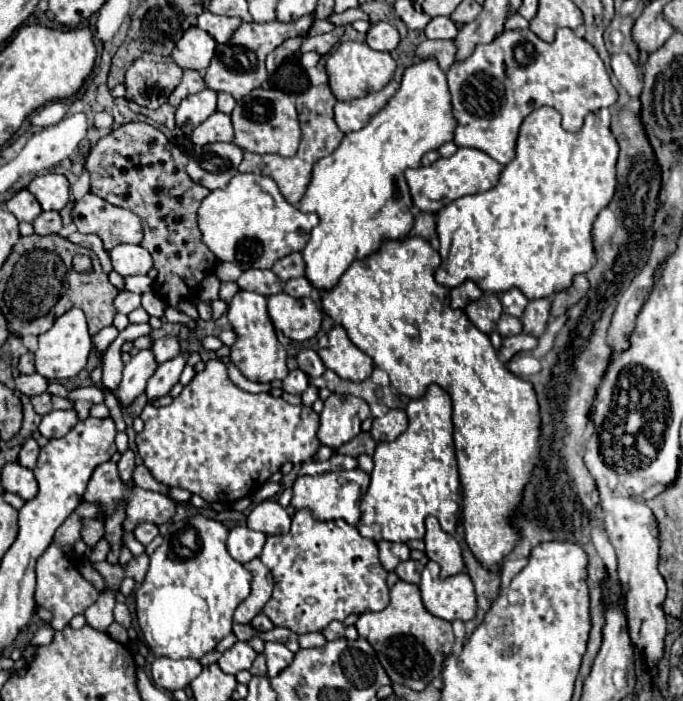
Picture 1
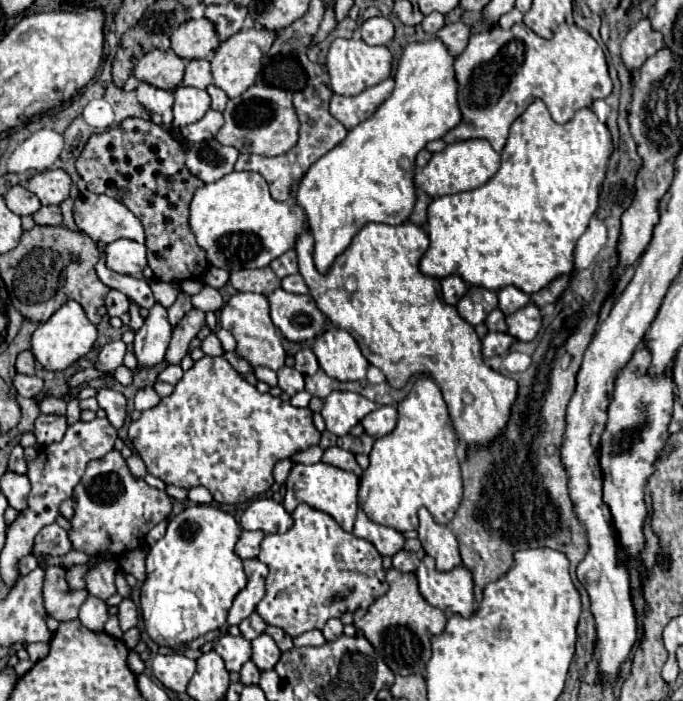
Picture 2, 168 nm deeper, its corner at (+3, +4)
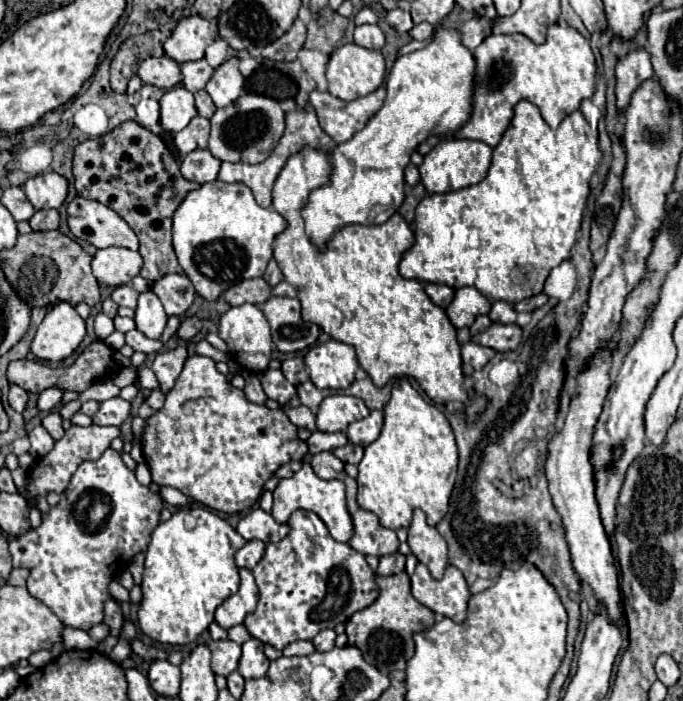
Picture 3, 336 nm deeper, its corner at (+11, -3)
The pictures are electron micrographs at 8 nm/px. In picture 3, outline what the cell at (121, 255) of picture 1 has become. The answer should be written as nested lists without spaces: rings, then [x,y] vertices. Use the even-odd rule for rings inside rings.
[[[102,248],[94,254],[92,272],[100,286],[116,288],[130,284],[142,268],[142,256],[128,248]]]

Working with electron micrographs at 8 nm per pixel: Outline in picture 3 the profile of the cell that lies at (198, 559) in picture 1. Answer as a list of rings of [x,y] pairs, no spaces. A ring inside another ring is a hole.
[[[204,506],[182,508],[174,512],[170,520],[160,522],[152,532],[152,540],[146,552],[146,566],[142,580],[144,598],[138,610],[140,630],[148,638],[162,644],[182,646],[194,642],[214,620],[214,610],[238,590],[240,576],[238,576],[238,566],[234,562],[234,554],[244,544],[246,540],[224,518],[220,518],[218,514],[214,514]]]

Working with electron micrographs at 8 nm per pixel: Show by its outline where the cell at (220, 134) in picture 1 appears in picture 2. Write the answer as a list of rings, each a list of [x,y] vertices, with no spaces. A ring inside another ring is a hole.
[[[210,109],[210,111],[206,111],[206,115],[200,121],[184,127],[184,137],[188,141],[206,141],[206,139],[212,139],[222,125],[224,125],[222,113]]]

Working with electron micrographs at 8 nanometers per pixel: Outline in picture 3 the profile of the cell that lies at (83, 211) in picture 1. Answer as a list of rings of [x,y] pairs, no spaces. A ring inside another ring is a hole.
[[[76,196],[68,204],[68,226],[76,238],[82,238],[96,248],[124,246],[138,250],[134,230],[114,210],[98,200]]]

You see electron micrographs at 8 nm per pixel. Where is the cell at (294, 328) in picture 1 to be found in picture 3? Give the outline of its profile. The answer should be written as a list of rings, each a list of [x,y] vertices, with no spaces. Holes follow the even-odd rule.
[[[272,296],[264,302],[264,316],[272,328],[272,342],[280,352],[300,352],[316,344],[320,328],[304,322],[298,298]]]

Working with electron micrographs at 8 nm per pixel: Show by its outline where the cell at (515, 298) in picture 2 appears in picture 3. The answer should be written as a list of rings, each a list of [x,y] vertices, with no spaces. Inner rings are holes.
[[[494,302],[488,318],[490,318],[492,322],[498,322],[498,324],[514,324],[514,322],[516,322],[516,312],[514,312],[514,308],[512,308],[510,304],[506,304],[506,302]]]

